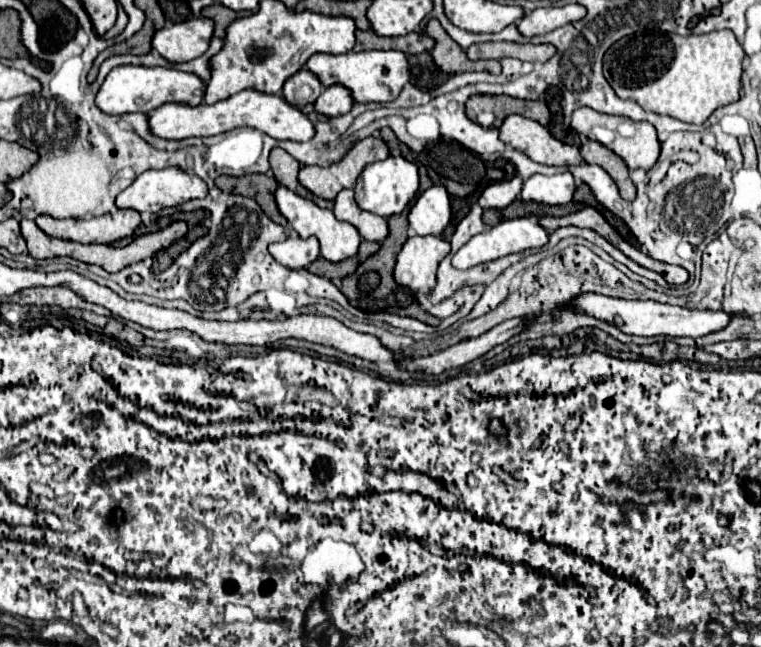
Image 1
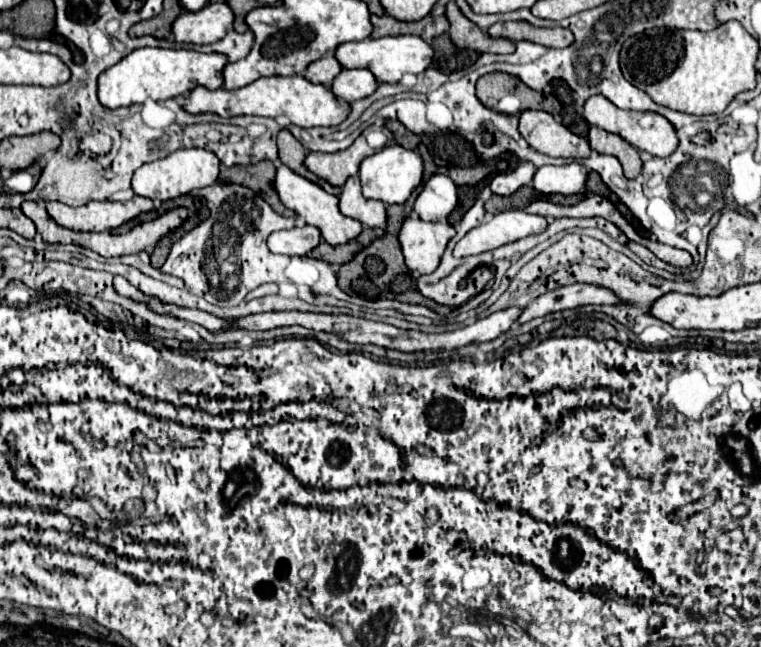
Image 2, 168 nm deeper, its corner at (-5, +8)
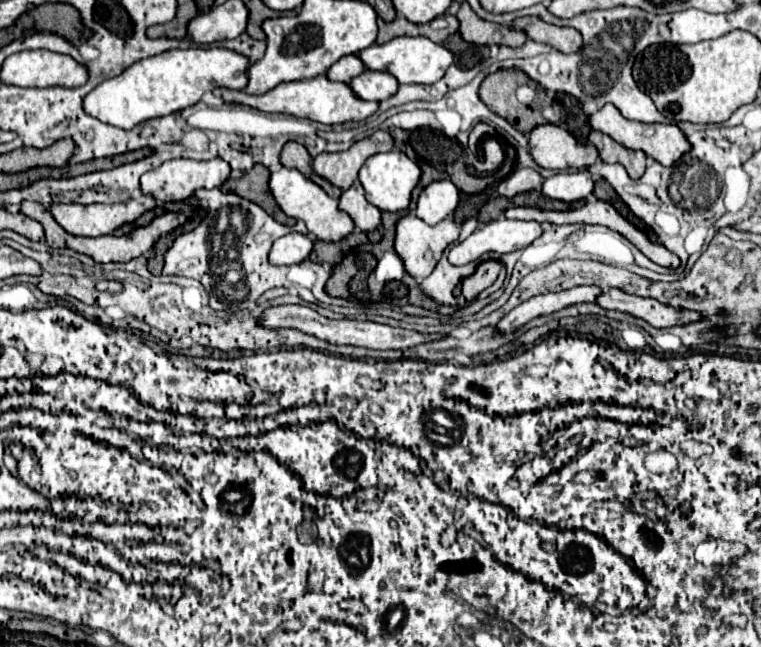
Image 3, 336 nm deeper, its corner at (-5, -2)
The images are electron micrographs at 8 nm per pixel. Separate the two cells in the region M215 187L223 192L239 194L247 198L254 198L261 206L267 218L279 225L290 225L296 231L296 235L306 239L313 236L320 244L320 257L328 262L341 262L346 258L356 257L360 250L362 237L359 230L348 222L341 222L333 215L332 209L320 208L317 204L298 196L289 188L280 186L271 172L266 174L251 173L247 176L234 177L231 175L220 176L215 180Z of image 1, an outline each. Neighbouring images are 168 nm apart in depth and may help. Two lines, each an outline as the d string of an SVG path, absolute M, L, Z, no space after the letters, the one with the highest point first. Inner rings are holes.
M271 172L251 173L239 177L223 175L215 180L215 187L220 188L223 192L254 198L267 218L270 218L275 224L287 225L287 220L279 212L275 201L275 192L279 186Z
M279 186L275 192L275 201L279 212L286 218L288 225L296 231L296 235L306 239L313 236L320 244L320 257L328 262L341 262L346 258L356 257L360 250L362 237L359 230L348 222L341 222L333 215L332 209L320 208L317 204L298 196L289 188Z

